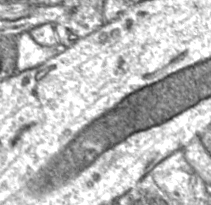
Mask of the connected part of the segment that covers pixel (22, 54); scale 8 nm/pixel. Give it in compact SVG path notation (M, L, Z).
M24 32L16 36L16 43L16 72L23 72L38 67L56 56L62 49L60 46L47 47L38 44L29 32Z

